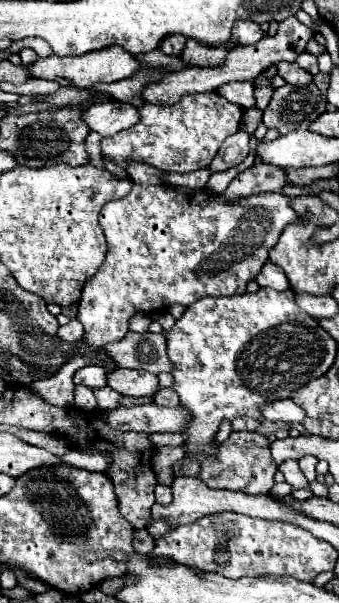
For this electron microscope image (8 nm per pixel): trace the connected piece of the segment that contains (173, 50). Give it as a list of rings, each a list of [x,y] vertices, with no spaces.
[[[172,34],[168,36],[166,40],[162,40],[160,44],[160,50],[168,56],[180,56],[182,50],[186,48],[186,38],[184,36],[178,36],[178,34]]]

